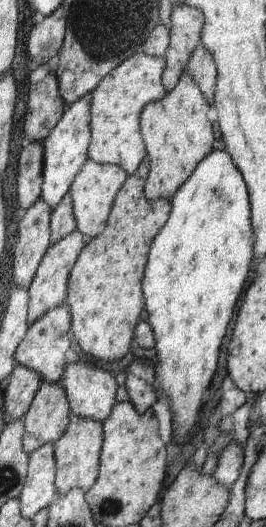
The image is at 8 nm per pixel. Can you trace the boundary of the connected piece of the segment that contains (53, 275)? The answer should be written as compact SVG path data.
M78 230L61 239L58 243L51 245L44 254L32 283L27 289L29 291L29 302L27 307L27 324L30 326L37 322L47 311L53 310L66 303L69 275L86 245L87 238Z

